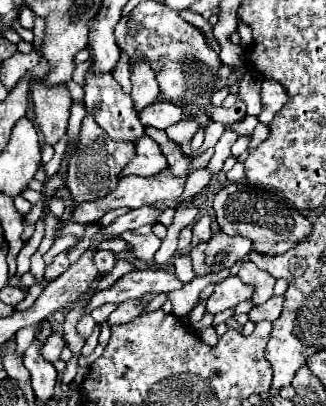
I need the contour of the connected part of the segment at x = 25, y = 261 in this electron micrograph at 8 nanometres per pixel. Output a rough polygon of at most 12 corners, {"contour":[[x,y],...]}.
{"contour":[[37,222],[37,230],[29,244],[21,248],[17,256],[17,276],[29,272],[31,256],[35,254],[45,224]]}

